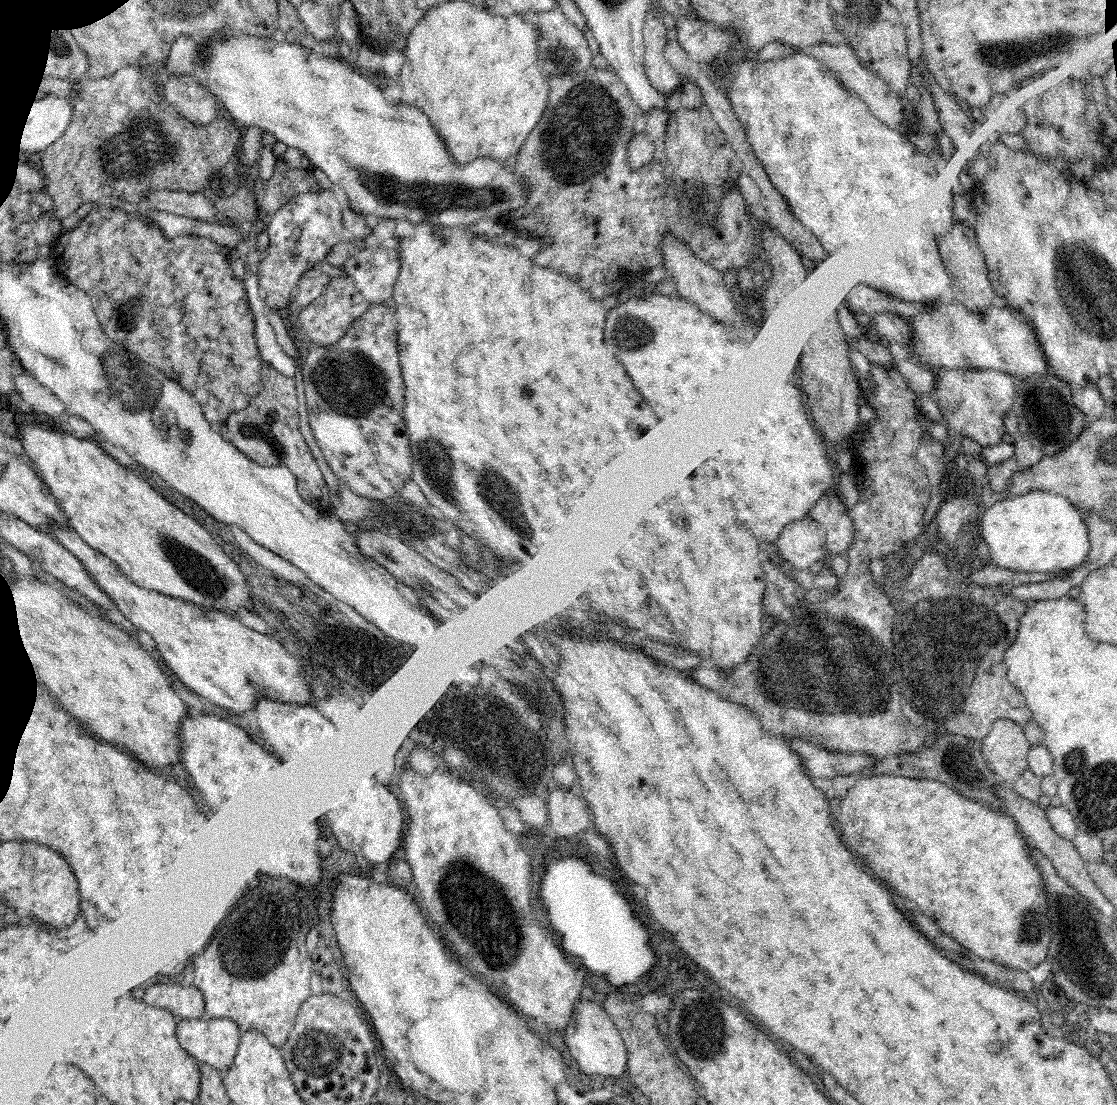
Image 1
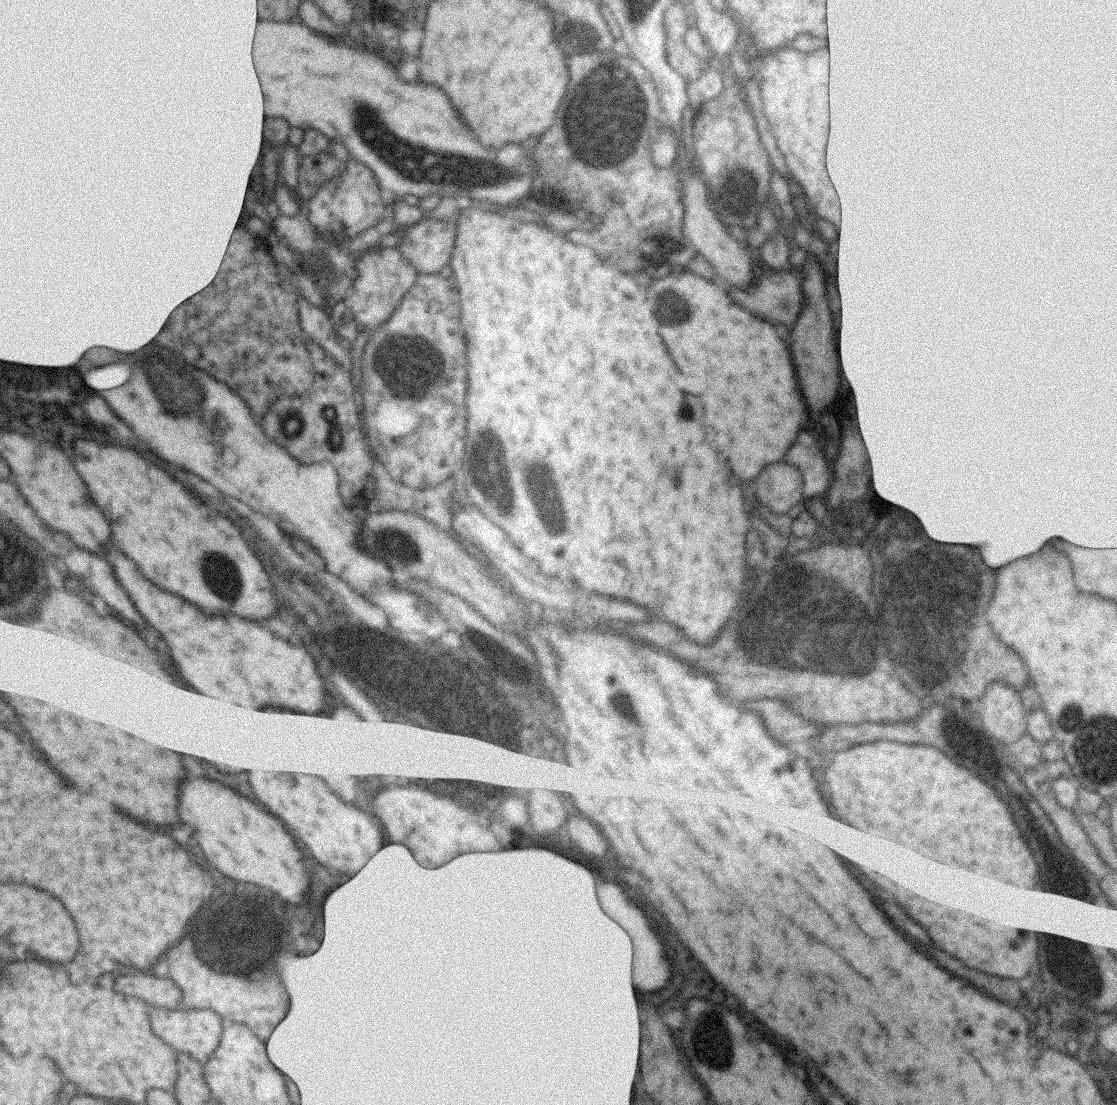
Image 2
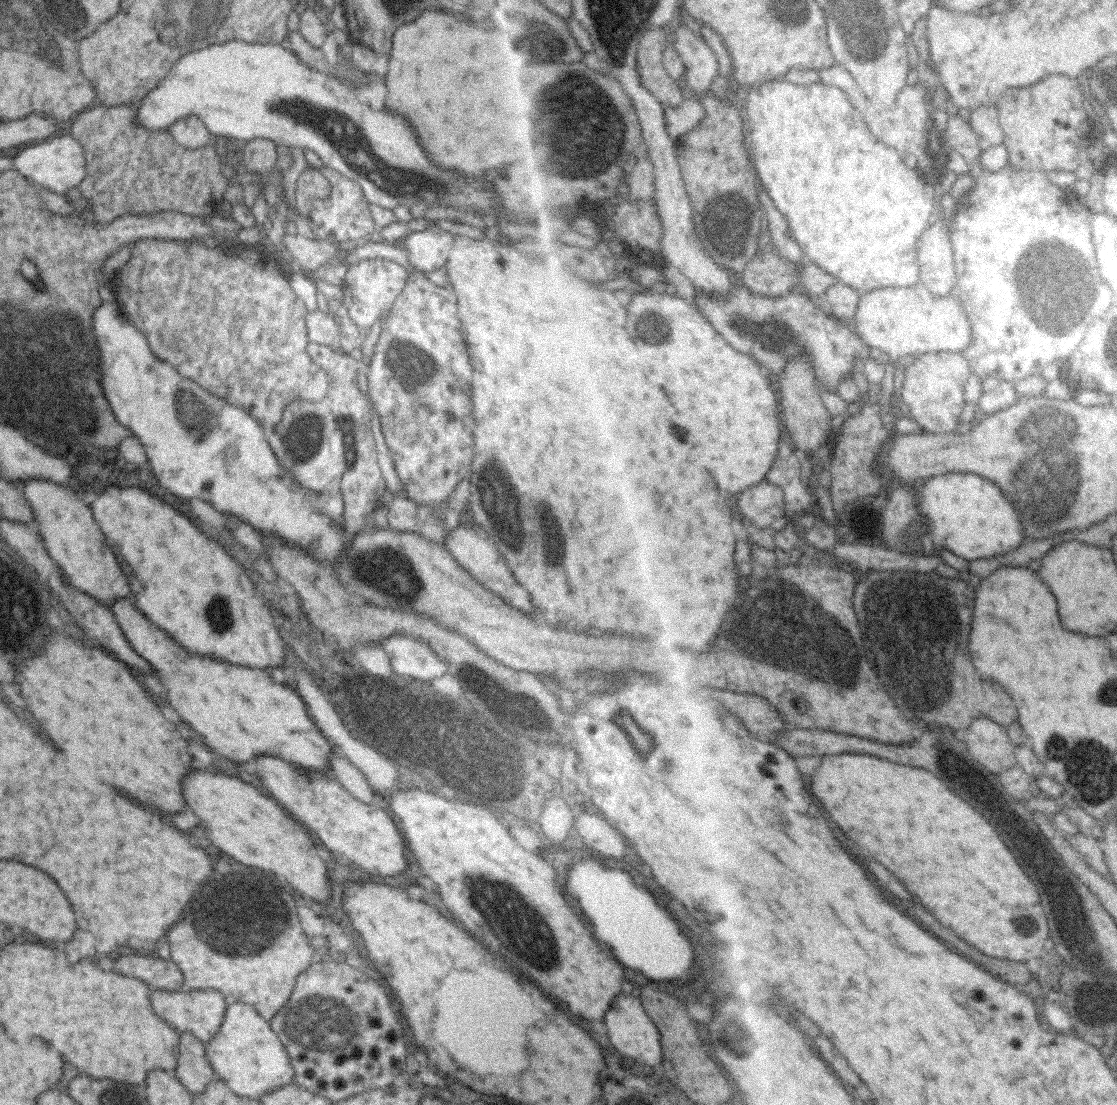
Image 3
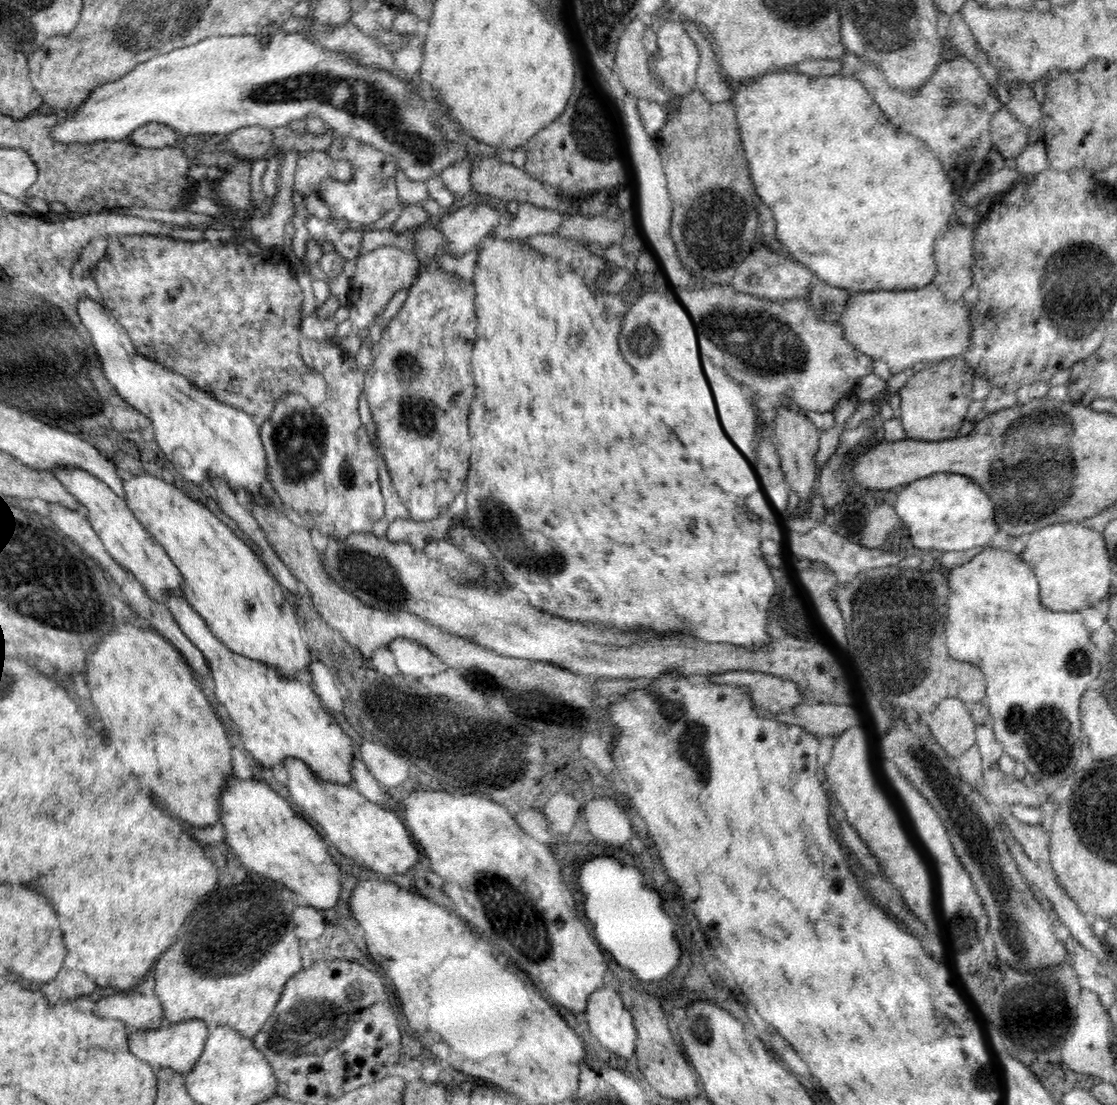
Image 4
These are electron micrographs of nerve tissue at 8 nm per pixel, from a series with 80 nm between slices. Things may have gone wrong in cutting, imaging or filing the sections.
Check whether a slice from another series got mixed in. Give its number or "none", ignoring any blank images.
none

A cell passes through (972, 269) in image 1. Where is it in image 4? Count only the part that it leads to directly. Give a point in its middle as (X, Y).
(953, 250)

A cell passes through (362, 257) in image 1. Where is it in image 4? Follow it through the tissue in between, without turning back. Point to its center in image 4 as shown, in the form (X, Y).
(465, 229)

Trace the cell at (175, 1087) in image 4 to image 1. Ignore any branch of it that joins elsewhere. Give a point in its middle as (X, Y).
(213, 1101)

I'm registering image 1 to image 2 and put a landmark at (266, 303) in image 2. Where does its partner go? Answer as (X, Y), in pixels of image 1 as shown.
(220, 306)

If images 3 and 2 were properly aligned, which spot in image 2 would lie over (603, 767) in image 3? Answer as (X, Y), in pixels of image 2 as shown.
(600, 751)

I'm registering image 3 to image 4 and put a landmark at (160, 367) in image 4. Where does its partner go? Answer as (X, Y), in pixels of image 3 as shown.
(168, 379)

